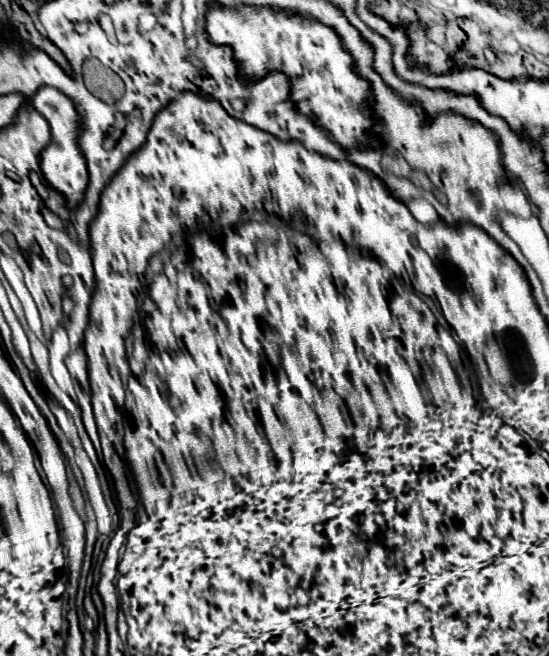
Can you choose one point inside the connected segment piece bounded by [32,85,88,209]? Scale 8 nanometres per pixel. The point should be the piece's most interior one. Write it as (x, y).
(62, 163)

